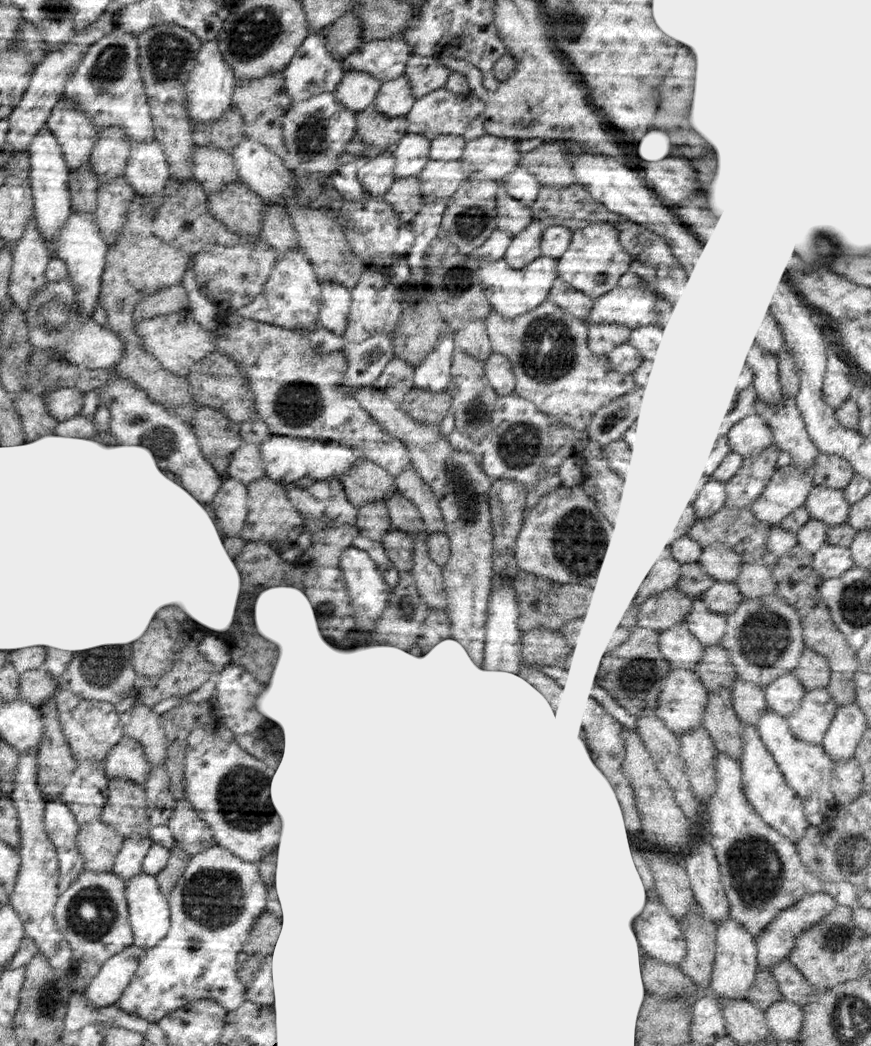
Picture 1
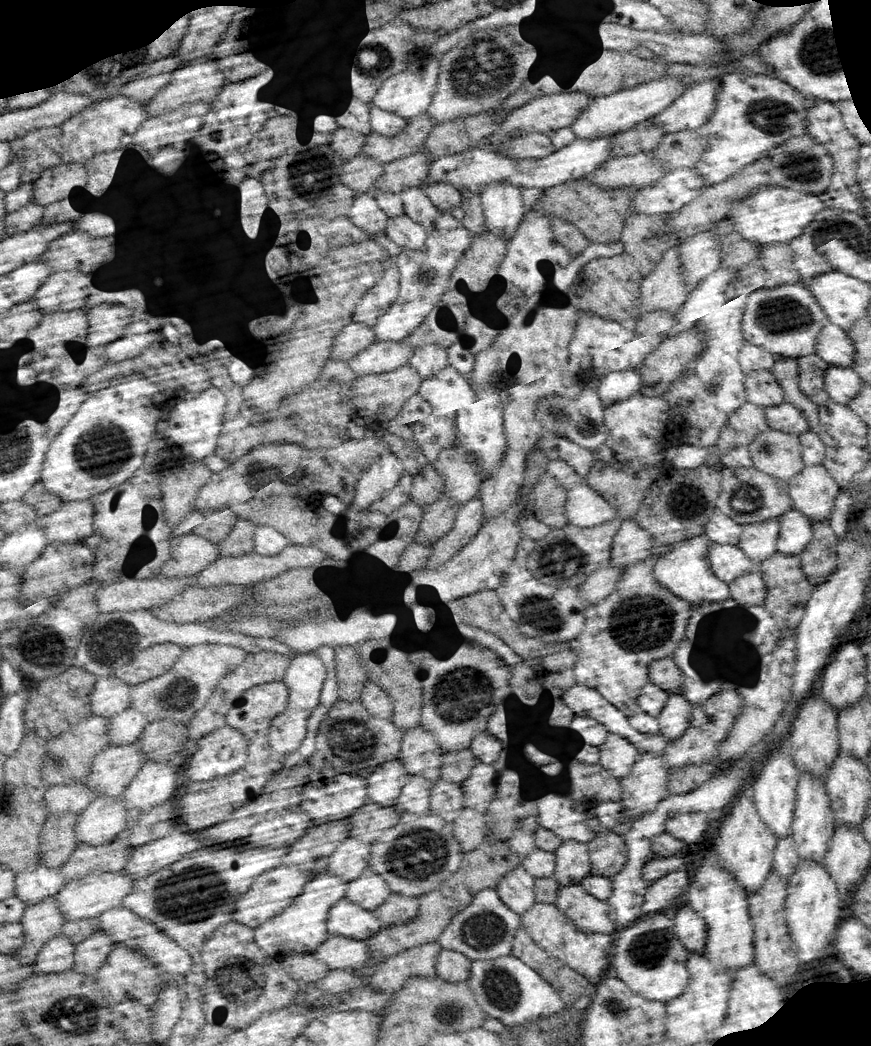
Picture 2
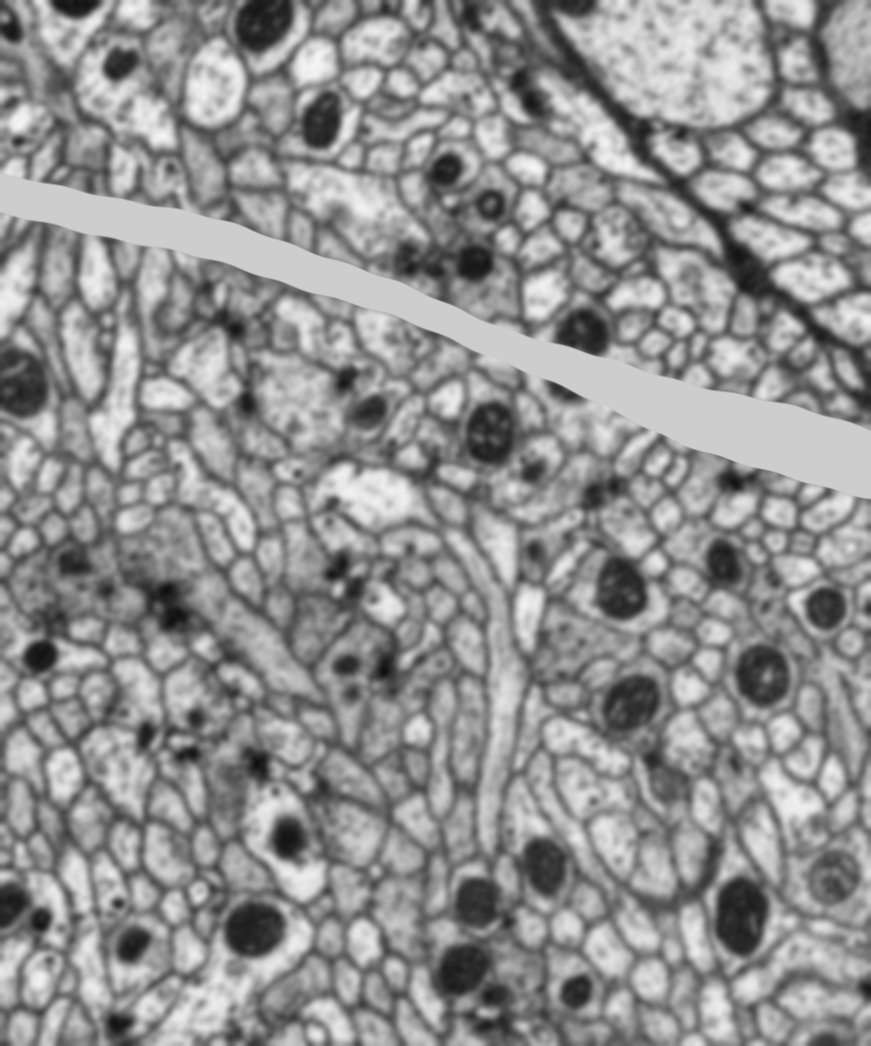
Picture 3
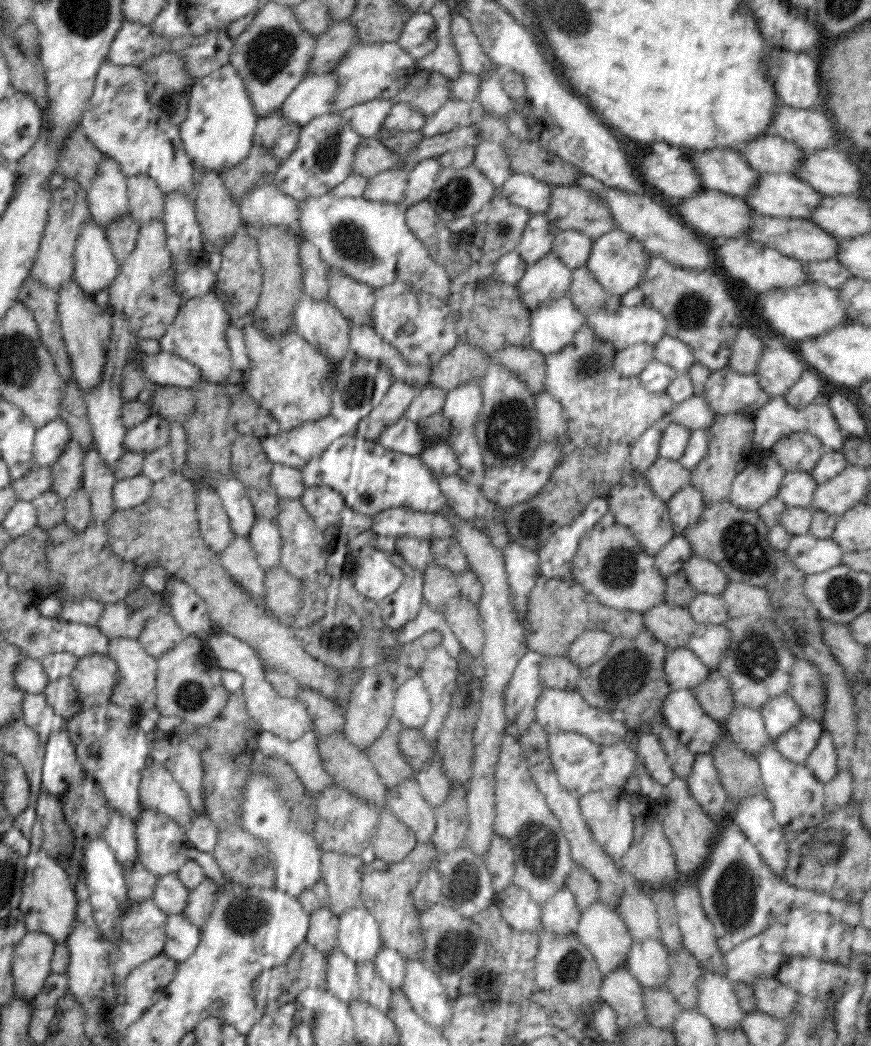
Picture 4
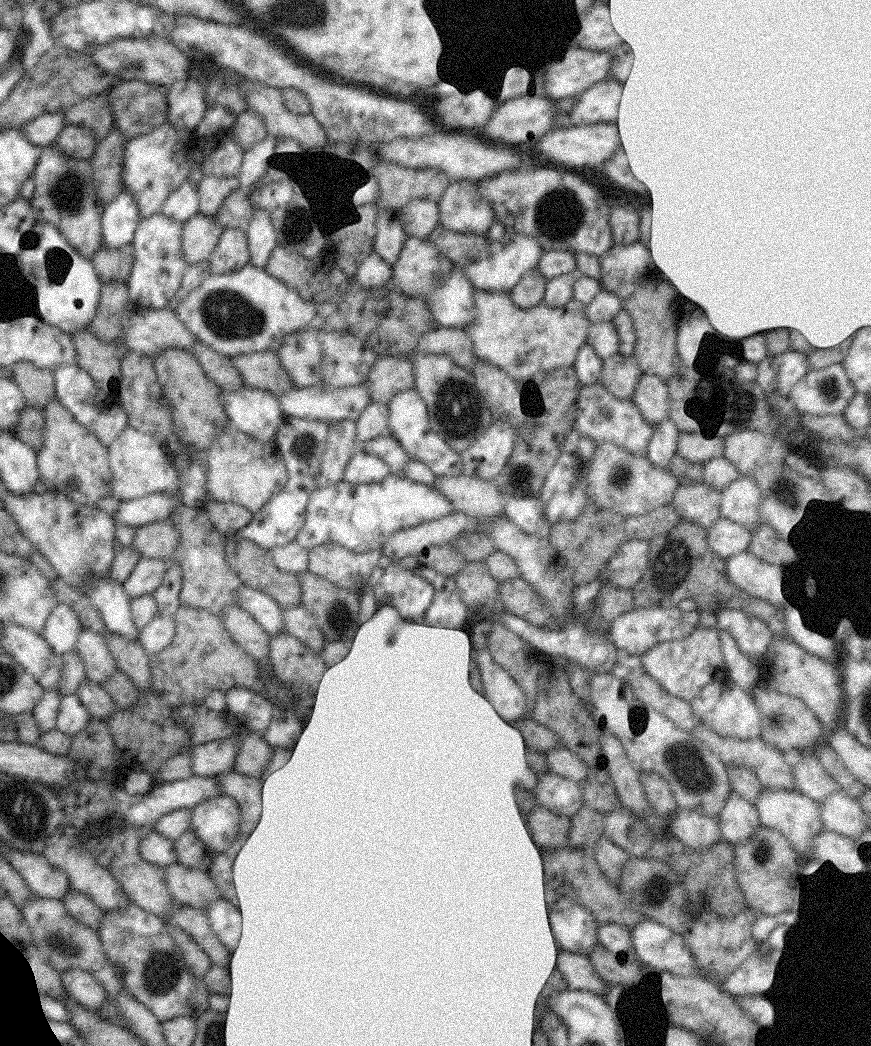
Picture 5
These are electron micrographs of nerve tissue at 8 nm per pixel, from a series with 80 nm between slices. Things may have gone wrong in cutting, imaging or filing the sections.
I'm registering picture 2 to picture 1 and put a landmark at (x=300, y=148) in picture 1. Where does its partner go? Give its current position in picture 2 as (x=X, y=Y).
(x=773, y=308)

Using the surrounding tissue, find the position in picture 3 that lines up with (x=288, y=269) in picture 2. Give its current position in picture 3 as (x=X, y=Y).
(x=158, y=610)

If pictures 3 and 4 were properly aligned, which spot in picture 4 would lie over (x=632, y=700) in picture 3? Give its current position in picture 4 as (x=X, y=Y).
(x=625, y=672)

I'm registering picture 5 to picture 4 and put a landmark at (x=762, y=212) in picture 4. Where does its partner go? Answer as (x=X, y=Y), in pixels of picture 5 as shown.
(x=575, y=94)

